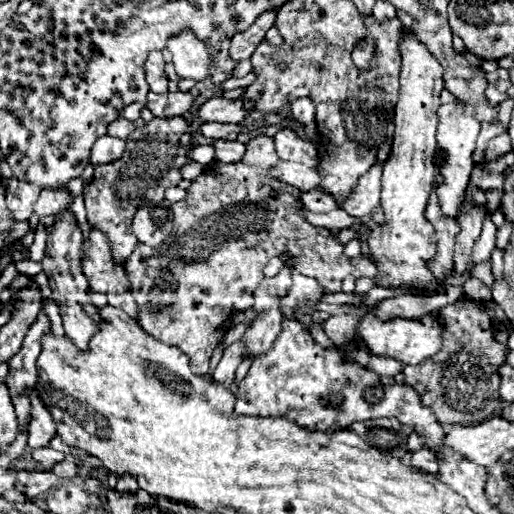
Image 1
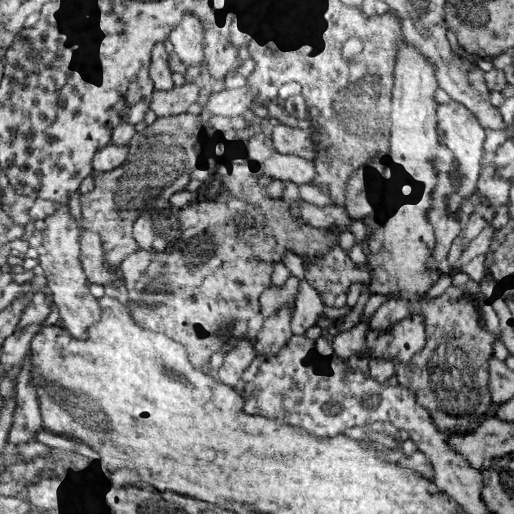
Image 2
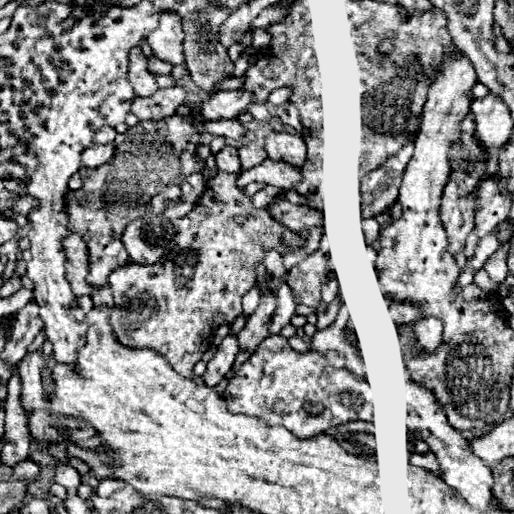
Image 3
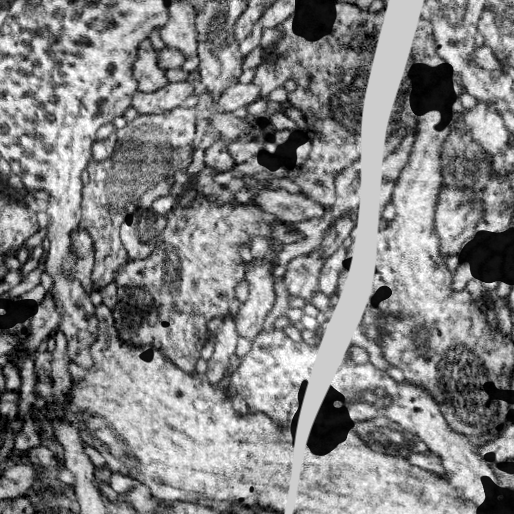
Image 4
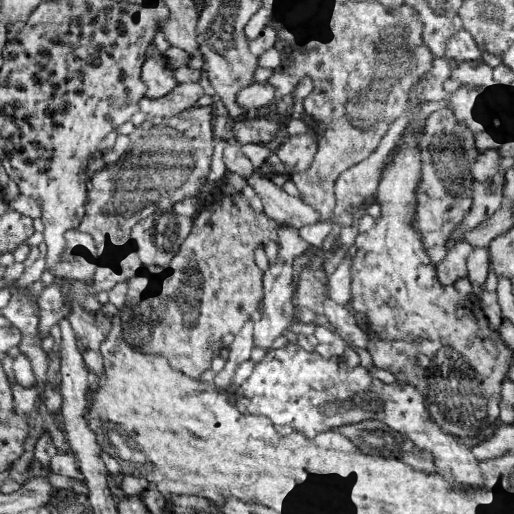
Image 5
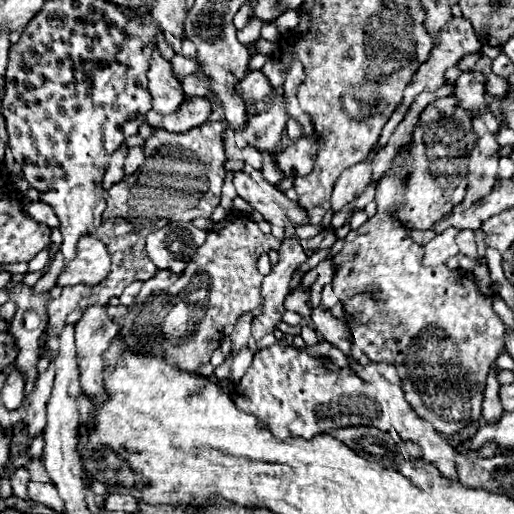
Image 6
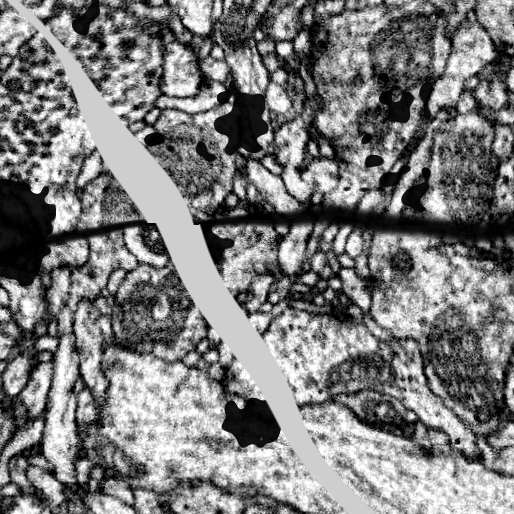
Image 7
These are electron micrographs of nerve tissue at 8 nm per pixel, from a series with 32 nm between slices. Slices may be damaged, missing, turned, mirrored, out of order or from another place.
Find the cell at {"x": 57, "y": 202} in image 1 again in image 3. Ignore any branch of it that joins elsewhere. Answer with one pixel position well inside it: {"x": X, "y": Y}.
{"x": 27, "y": 205}

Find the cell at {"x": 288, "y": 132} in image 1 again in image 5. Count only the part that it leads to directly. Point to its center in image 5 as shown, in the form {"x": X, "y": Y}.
{"x": 299, "y": 151}

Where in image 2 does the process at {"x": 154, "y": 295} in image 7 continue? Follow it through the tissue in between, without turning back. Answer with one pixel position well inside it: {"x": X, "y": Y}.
{"x": 188, "y": 293}

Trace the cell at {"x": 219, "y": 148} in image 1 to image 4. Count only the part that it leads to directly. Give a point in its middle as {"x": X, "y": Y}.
{"x": 216, "y": 156}

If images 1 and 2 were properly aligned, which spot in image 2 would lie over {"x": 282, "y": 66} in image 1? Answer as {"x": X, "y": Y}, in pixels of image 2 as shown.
{"x": 274, "y": 60}

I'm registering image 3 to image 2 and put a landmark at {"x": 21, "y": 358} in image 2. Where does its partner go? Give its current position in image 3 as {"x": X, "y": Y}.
{"x": 6, "y": 382}

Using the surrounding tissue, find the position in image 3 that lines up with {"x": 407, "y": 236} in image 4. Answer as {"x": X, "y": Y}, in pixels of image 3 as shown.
{"x": 413, "y": 231}

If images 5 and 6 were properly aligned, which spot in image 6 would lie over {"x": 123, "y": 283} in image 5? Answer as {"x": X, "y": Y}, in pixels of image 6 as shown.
{"x": 135, "y": 284}

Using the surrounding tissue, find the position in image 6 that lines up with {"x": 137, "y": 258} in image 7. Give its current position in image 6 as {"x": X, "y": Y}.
{"x": 157, "y": 268}

